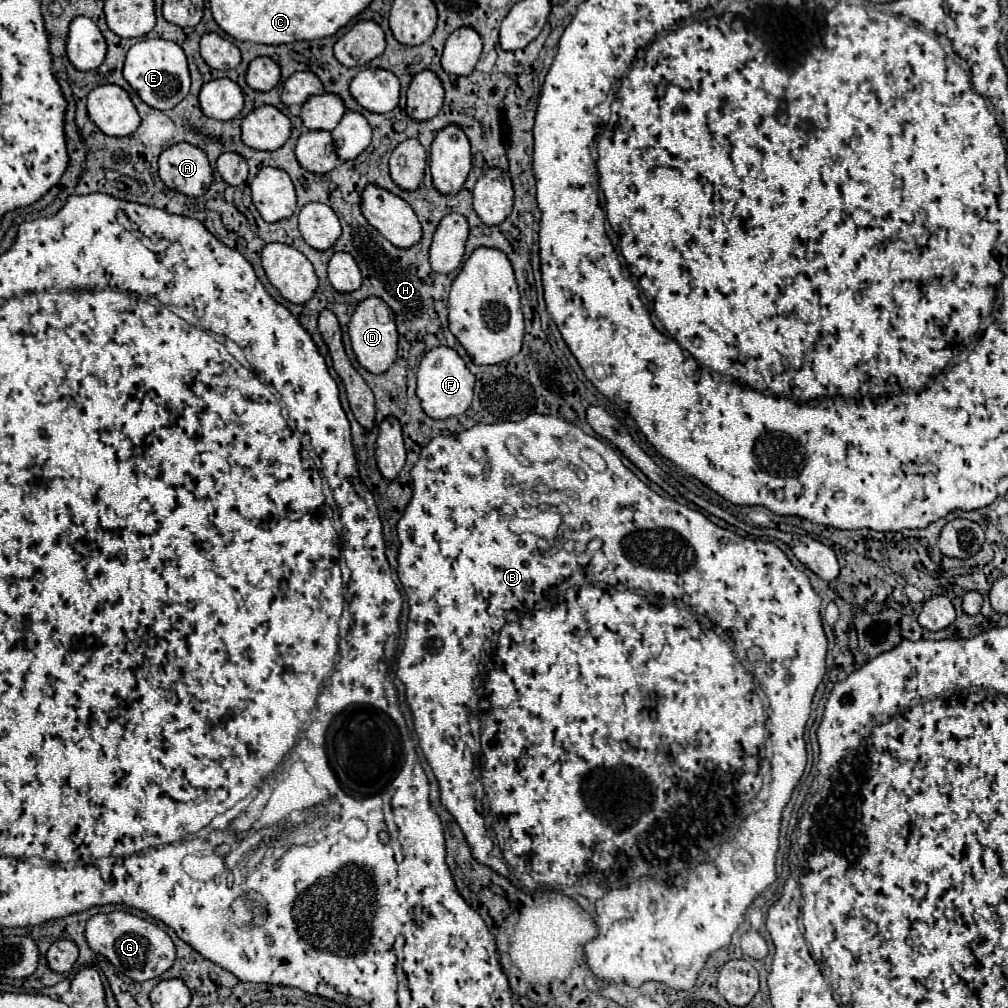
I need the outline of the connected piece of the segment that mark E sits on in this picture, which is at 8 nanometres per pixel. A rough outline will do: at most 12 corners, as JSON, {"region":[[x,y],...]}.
{"region":[[168,39],[134,43],[122,73],[146,105],[190,91],[186,55]]}

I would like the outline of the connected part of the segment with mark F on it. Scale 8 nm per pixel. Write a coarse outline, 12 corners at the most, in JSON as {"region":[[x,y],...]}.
{"region":[[450,347],[428,351],[416,395],[432,419],[470,409],[474,375]]}

